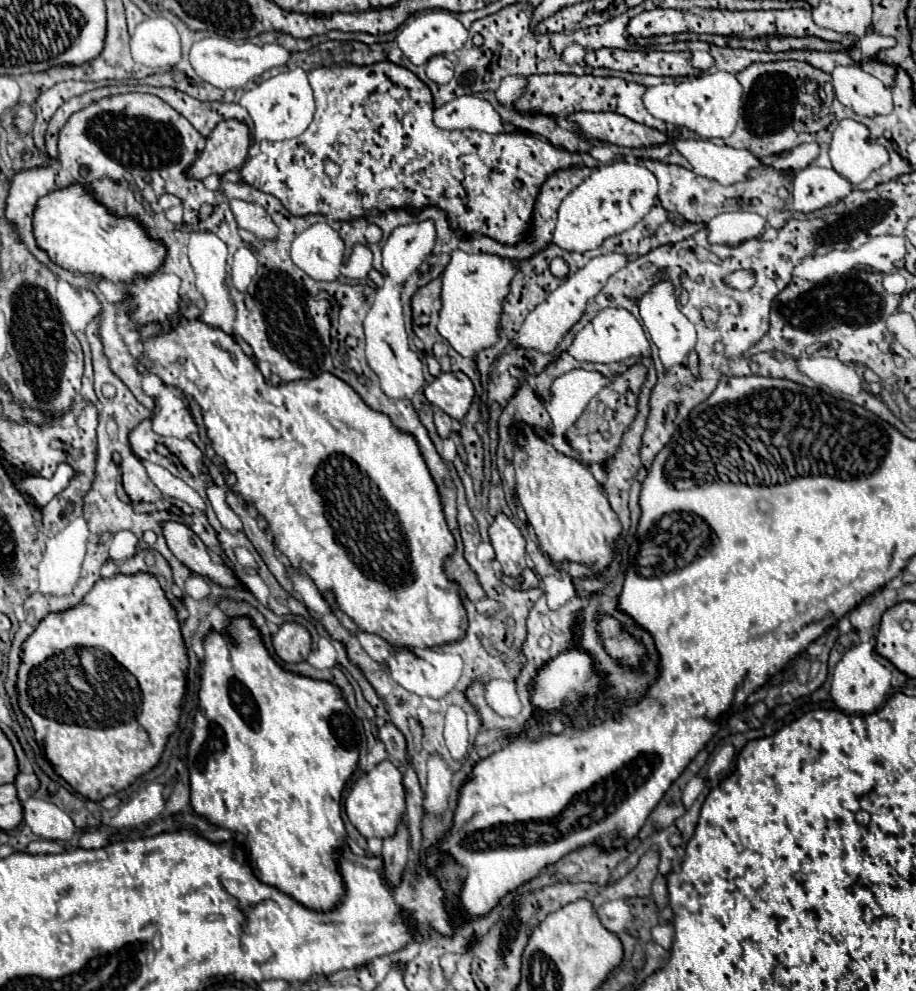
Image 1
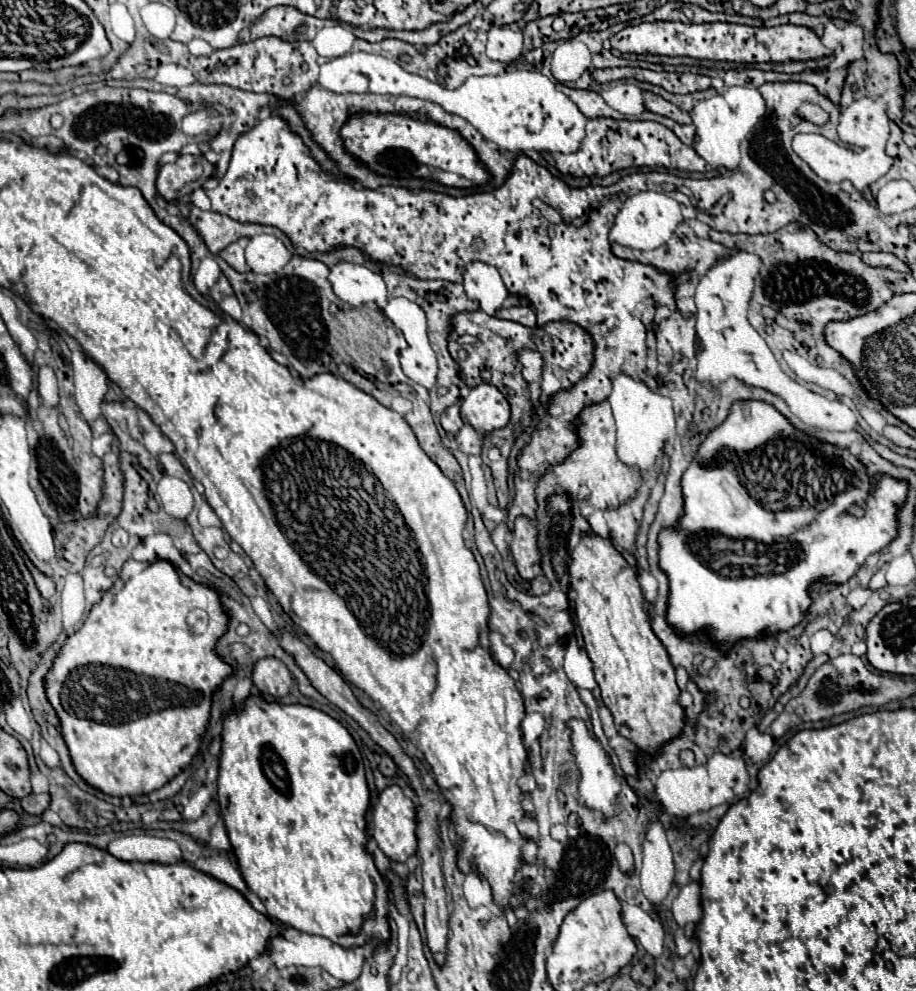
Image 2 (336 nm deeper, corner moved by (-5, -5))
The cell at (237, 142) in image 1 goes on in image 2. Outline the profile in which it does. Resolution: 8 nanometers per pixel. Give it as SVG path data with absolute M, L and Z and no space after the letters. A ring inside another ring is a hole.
M179 156L177 162L159 168L157 192L165 200L179 200L201 188L215 172L205 156Z

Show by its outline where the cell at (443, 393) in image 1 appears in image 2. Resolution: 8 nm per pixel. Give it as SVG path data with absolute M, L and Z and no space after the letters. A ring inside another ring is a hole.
M479 384L461 402L461 418L477 432L493 432L509 422L509 404L495 386Z

